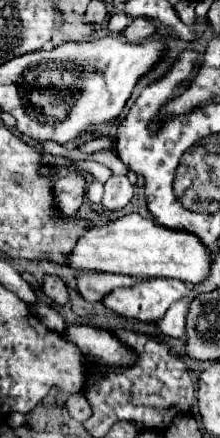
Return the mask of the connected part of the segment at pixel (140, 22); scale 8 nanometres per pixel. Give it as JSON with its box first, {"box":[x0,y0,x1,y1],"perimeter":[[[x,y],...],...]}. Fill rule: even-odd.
{"box":[125,17,157,41],"perimeter":[[[137,17],[131,21],[131,25],[125,29],[125,39],[127,41],[143,41],[151,35],[157,33],[157,23],[151,21],[151,19],[143,19],[143,17]]]}

